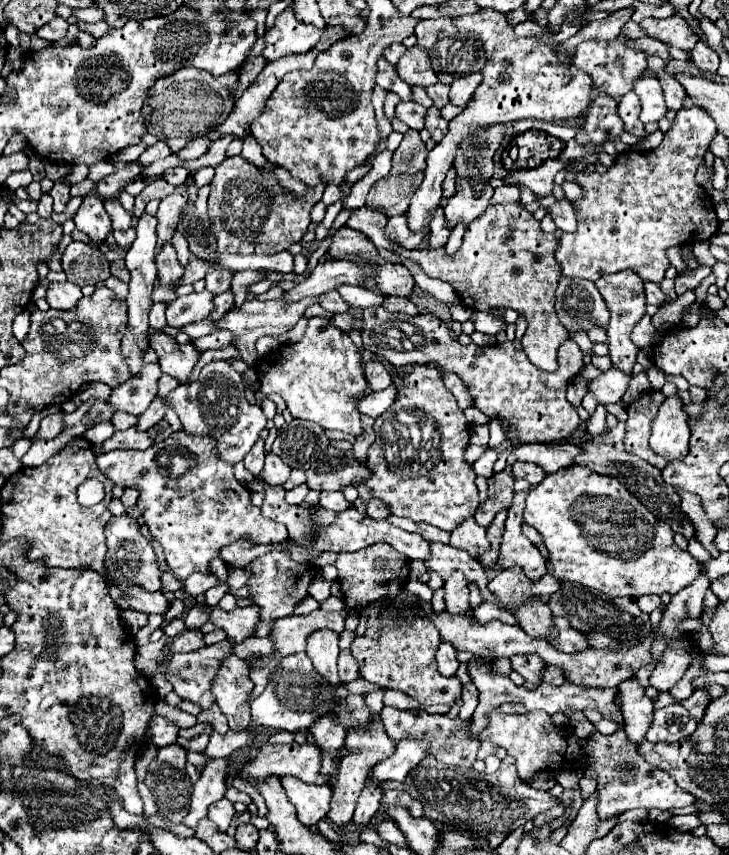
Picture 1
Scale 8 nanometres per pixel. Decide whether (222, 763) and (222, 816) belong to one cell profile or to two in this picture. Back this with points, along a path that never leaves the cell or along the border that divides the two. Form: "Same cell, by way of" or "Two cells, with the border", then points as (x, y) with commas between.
Two cells, with the border (208, 817), (208, 808), (212, 804), (214, 804), (214, 802), (218, 802), (218, 800), (221, 800), (224, 797)

